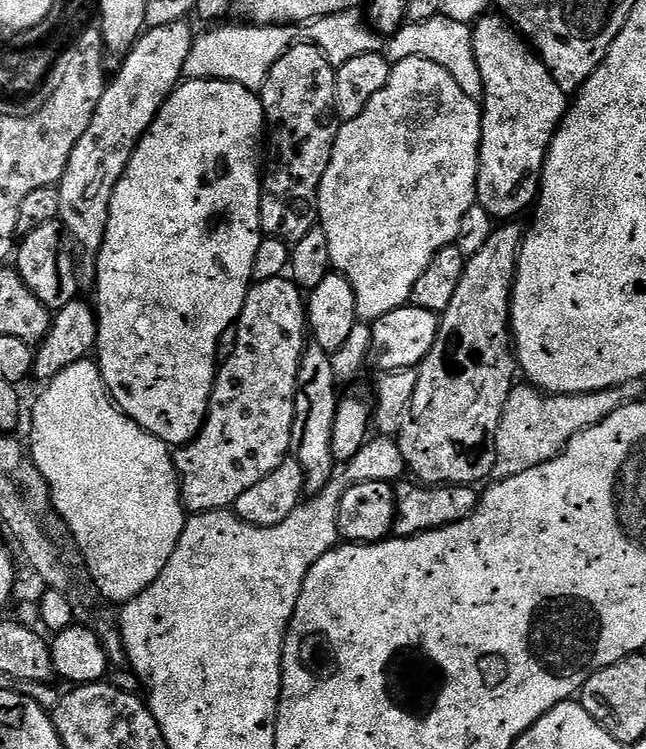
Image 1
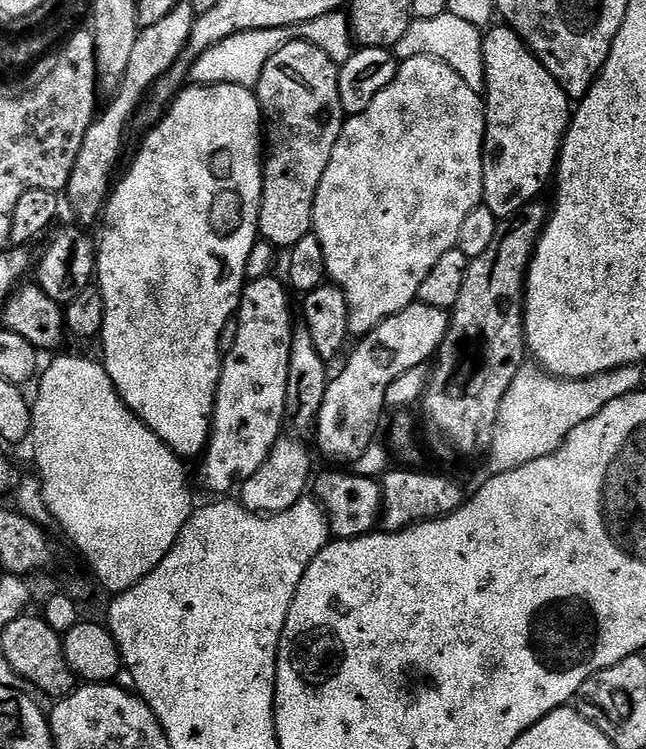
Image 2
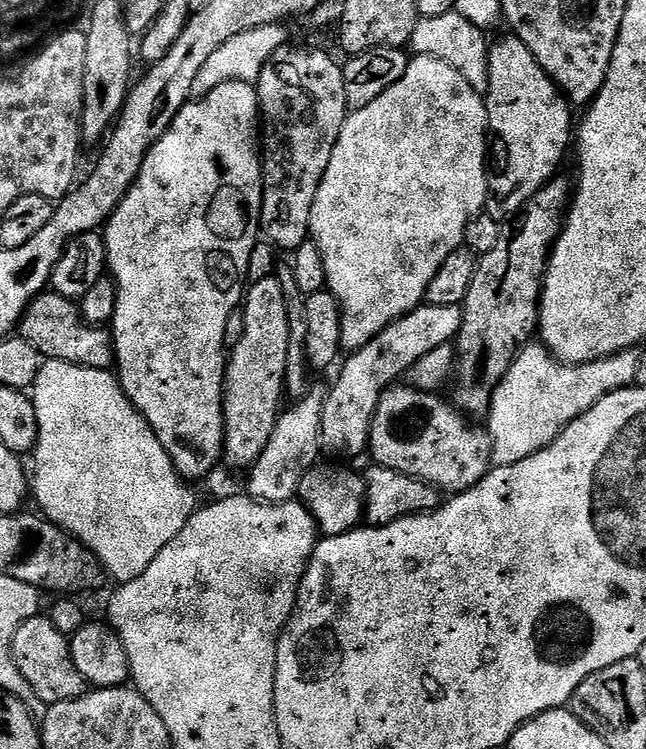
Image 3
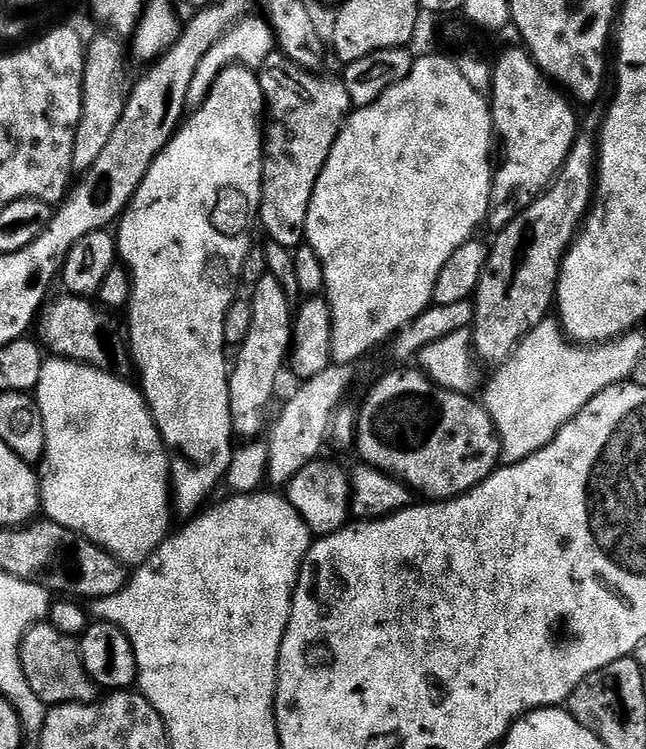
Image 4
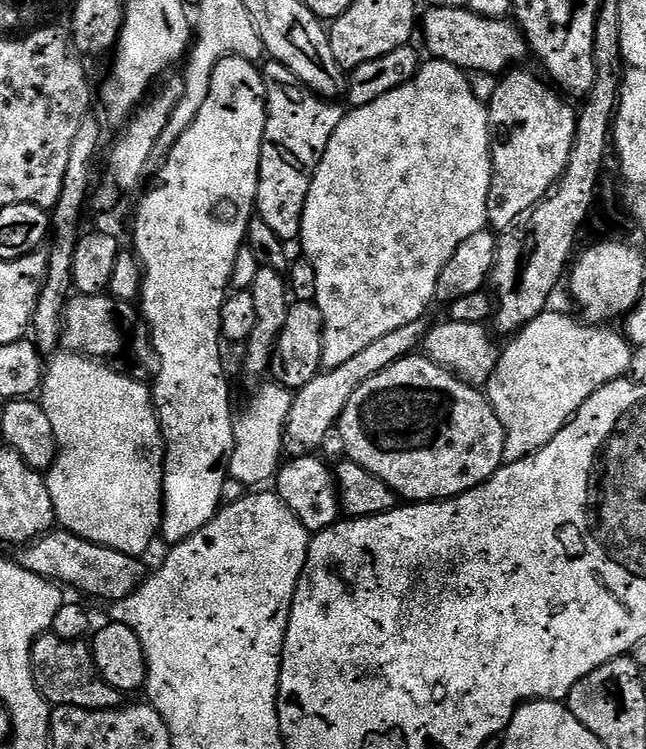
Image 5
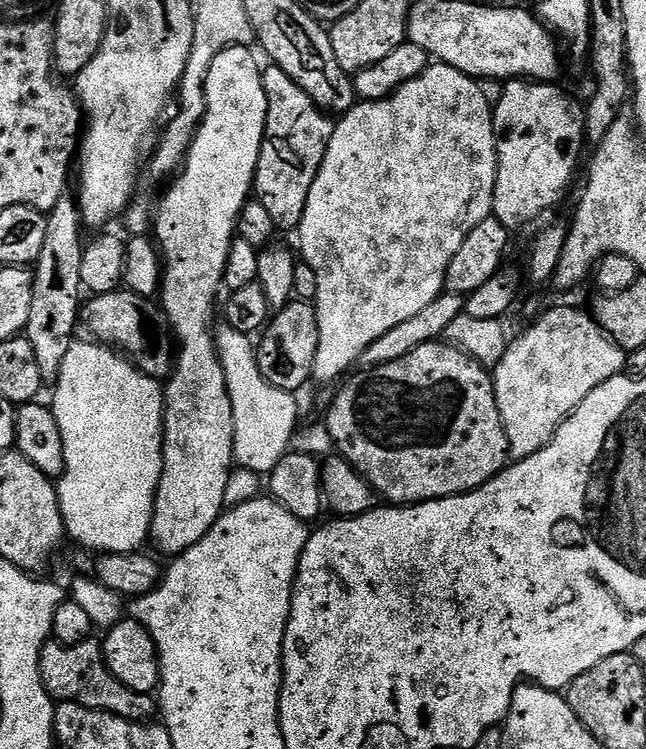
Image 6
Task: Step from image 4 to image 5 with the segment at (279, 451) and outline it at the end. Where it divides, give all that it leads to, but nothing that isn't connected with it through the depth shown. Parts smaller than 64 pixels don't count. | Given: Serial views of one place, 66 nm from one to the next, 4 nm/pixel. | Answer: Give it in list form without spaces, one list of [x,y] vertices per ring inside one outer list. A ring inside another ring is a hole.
[[[427,319],[410,322],[410,326],[398,326],[398,330],[390,330],[390,334],[385,334],[383,338],[377,338],[370,342],[366,350],[354,354],[342,366],[321,370],[306,386],[302,386],[293,395],[293,404],[290,406],[289,418],[285,424],[284,439],[289,449],[300,454],[308,454],[327,438],[333,435],[337,427],[342,410],[346,410],[346,402],[350,402],[354,390],[366,382],[366,378],[374,378],[386,366],[398,362],[403,356],[411,356],[423,345],[424,338],[429,332],[430,324]]]

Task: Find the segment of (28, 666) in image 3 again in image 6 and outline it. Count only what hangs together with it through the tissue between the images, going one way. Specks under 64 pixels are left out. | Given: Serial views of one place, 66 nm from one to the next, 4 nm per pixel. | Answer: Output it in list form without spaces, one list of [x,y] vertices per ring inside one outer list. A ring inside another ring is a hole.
[[[89,638],[77,644],[60,644],[57,640],[49,639],[40,651],[38,672],[42,686],[52,695],[53,701],[109,712],[139,724],[151,721],[157,715],[158,700],[155,695],[130,690],[130,686],[118,682],[118,678],[110,674],[104,661],[104,646],[99,639]]]

